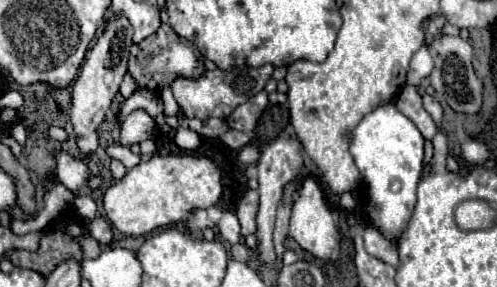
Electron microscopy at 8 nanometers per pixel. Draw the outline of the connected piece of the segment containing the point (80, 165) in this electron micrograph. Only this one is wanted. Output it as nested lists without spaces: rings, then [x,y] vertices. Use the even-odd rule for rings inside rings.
[[[56,152],[56,162],[58,162],[58,180],[68,188],[72,190],[74,194],[78,194],[86,174],[88,174],[88,166],[86,166],[86,160],[80,160],[80,158],[74,158],[70,156],[68,152]]]

